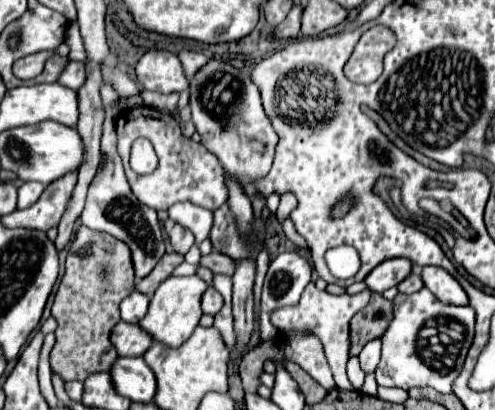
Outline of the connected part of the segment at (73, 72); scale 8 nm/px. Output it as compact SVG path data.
M69 62L65 72L61 74L59 82L71 90L79 90L79 86L83 86L85 78L87 78L87 72L85 72L83 62Z

